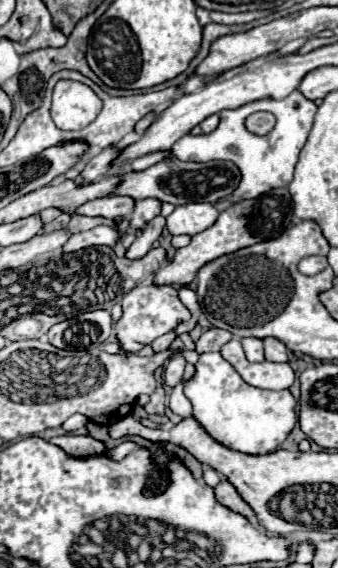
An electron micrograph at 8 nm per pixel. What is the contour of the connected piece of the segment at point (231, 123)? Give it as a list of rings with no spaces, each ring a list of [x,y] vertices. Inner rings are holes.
[[[299,90],[291,92],[283,100],[255,100],[235,110],[219,112],[221,122],[211,134],[201,134],[201,136],[187,134],[171,146],[171,152],[175,158],[191,160],[191,162],[231,160],[241,172],[241,182],[231,196],[223,198],[223,202],[237,204],[239,200],[255,200],[263,192],[289,186],[289,182],[293,180],[293,168],[297,164],[299,152],[311,132],[315,112],[317,112],[315,102],[307,100]],[[261,110],[271,112],[277,118],[275,128],[265,136],[257,136],[245,128],[245,120],[251,116],[251,112],[261,112]]]

